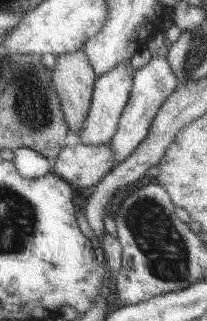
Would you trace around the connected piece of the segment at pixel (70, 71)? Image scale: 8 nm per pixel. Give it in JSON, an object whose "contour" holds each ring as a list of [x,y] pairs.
{"contour":[[[80,50],[60,56],[54,64],[52,78],[60,97],[60,108],[70,132],[78,135],[88,116],[96,74],[85,53]]]}

